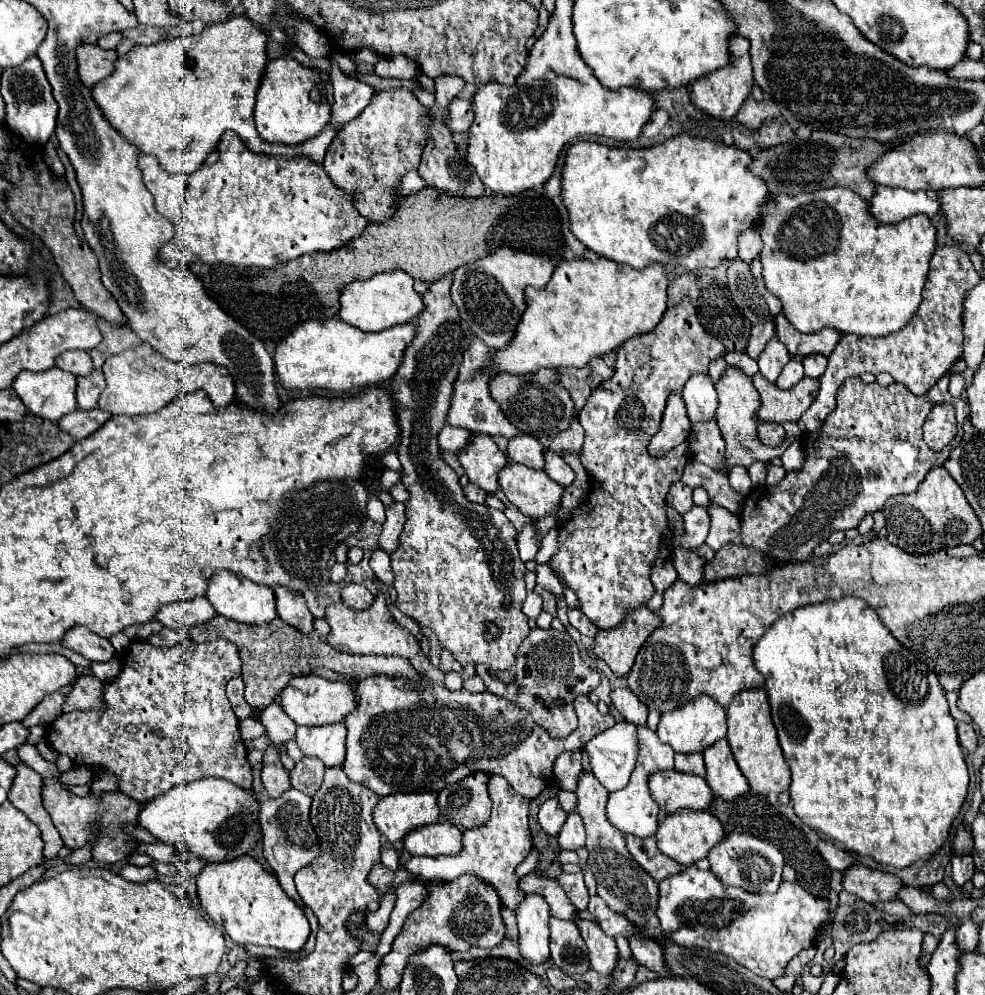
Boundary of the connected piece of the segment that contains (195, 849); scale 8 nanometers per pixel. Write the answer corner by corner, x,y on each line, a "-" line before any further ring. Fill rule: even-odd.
201,778
197,782
189,782
189,784
171,788
169,792
149,800
139,814
139,826
149,830
157,840
173,846
177,852
181,852
179,844
189,846
193,856
205,858
207,862
235,860
235,858
247,854
261,840
259,800
249,790
243,790
225,778

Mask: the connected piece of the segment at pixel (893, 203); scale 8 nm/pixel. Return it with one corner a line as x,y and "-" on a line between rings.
877,186
875,194
869,200
869,212
873,214
875,220
885,224
893,224
913,214
925,214
933,218
935,214
939,214
937,192
933,190
909,192
901,188

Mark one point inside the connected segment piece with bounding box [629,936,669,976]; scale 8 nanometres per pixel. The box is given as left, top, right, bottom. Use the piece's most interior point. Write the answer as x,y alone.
646,953

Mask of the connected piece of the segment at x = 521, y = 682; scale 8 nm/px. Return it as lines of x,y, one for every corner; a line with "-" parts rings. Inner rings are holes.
533,628
521,642
513,668
507,668
505,672
493,672
491,668
479,664
477,674
483,678
489,692
507,700
515,700
521,708
529,710
533,720
553,738
565,738
577,728
573,698
577,694
589,694
595,686
599,686
599,672
581,660
573,638
565,632
541,628

